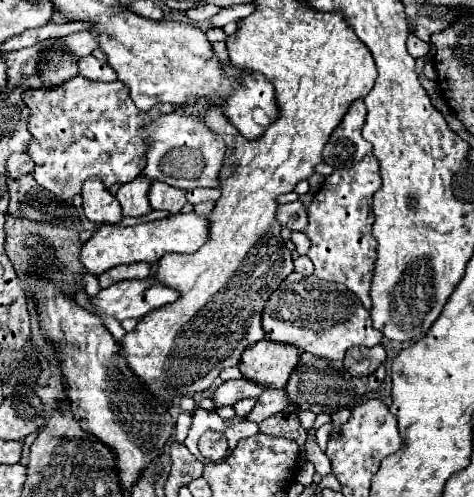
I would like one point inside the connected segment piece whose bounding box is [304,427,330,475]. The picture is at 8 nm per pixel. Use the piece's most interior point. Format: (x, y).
(314, 454)

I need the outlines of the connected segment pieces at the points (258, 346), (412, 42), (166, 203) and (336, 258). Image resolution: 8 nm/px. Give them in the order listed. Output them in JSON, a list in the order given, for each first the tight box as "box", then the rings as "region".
[{"box":[238,339,300,387],"region":[[[262,339],[244,351],[238,367],[244,377],[260,385],[284,387],[296,369],[298,359],[300,351],[294,345]]]},{"box":[408,35,432,59],"region":[[[408,35],[408,53],[410,55],[414,55],[416,59],[418,57],[426,57],[428,53],[430,53],[430,49],[432,49],[432,45],[430,43],[424,43],[422,39],[418,39],[416,35]]]},{"box":[148,181,186,213],"region":[[[154,181],[148,193],[148,199],[154,209],[180,213],[180,209],[186,205],[186,189],[176,189],[168,183]]]},{"box":[304,155,380,307],"region":[[[366,155],[350,169],[338,169],[326,177],[322,189],[316,193],[308,209],[308,227],[304,233],[310,237],[308,257],[314,263],[314,273],[320,279],[344,283],[354,291],[364,307],[372,307],[370,283],[372,263],[376,261],[376,239],[372,239],[372,195],[380,187],[380,163],[376,157]]]}]

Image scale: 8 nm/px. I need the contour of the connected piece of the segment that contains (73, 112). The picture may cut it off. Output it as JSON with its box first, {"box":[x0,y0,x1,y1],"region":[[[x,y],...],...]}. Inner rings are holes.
{"box":[24,75,176,201],"region":[[[76,75],[58,87],[28,89],[24,91],[24,103],[28,103],[32,111],[32,143],[28,145],[28,153],[36,163],[34,179],[64,201],[80,193],[82,183],[90,177],[100,177],[104,187],[110,189],[116,183],[122,185],[128,179],[134,179],[134,175],[140,175],[146,167],[148,151],[142,129],[176,109],[172,103],[158,103],[150,111],[140,111],[132,103],[124,83],[98,83],[82,75]],[[86,129],[92,131],[92,139],[84,135]]]}

